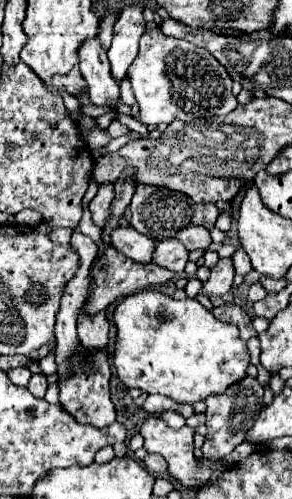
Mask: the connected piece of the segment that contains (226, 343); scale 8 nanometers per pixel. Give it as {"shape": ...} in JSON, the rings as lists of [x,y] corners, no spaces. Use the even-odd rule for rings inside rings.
{"shape":[[[145,288],[123,298],[113,312],[113,322],[117,326],[117,344],[113,354],[113,364],[125,386],[141,388],[147,394],[163,394],[177,402],[193,404],[205,400],[209,394],[225,392],[225,388],[241,378],[249,366],[247,344],[239,338],[233,324],[221,324],[197,298],[175,300],[159,290]]]}

